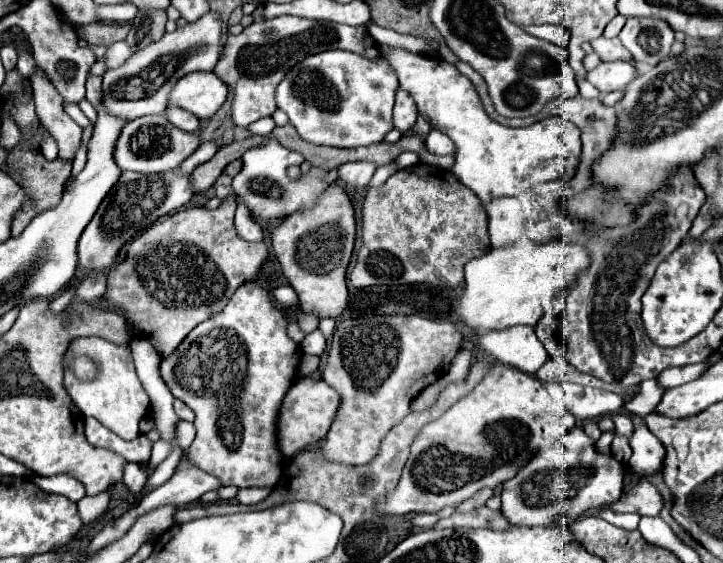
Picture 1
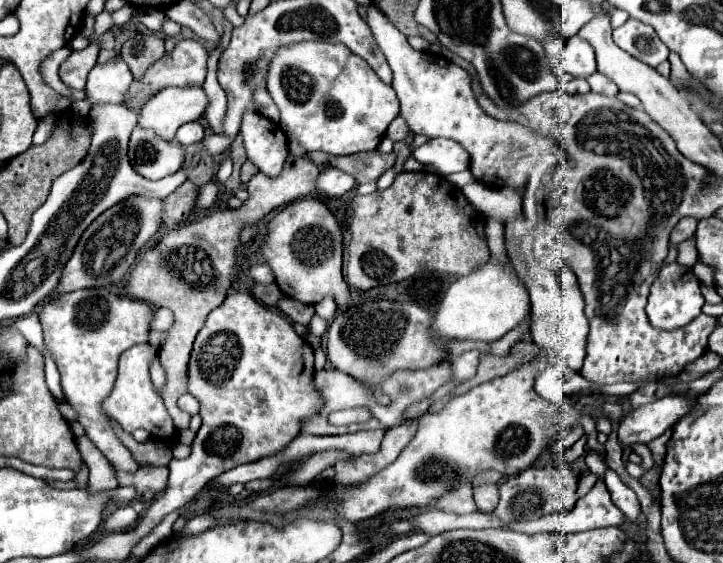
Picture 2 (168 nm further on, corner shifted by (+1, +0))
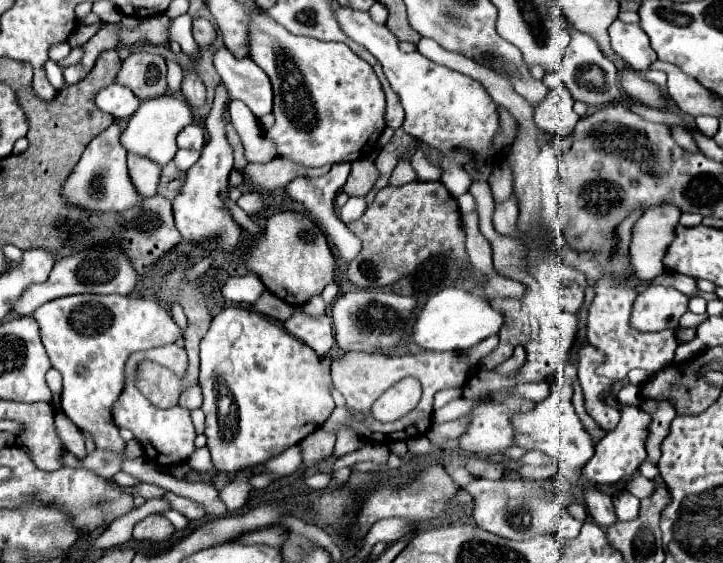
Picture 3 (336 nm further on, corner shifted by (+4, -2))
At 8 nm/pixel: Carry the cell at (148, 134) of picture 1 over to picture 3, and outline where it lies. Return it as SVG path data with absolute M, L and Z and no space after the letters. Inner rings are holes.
M129 156L129 178L137 188L139 196L143 198L155 196L159 176L161 176L161 168L157 168L157 164L153 164L151 160L141 160L137 156Z

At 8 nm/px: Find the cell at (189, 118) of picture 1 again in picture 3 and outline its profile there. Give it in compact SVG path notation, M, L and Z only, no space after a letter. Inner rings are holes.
M197 124L185 126L177 134L177 146L179 148L187 148L187 150L201 150L205 146L205 132L203 132L203 128L197 126Z

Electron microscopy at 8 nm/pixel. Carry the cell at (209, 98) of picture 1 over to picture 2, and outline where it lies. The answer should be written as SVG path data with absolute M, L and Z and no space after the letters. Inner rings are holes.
M202 86L164 88L142 106L138 124L156 130L162 138L174 140L176 130L186 122L198 120L206 106L208 96Z

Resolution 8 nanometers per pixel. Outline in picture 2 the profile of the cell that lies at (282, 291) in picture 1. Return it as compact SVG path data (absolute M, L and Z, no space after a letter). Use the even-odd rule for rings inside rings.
M256 284L256 286L252 288L252 294L254 294L254 296L258 296L258 300L260 300L262 304L272 306L272 308L276 308L276 306L278 306L278 302L284 298L284 294L280 292L280 288L278 288L276 284L268 284L268 286Z

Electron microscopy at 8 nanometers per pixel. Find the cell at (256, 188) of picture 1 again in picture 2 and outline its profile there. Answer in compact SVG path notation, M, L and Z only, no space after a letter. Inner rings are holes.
M248 112L244 114L240 134L244 136L248 160L254 162L258 170L268 178L276 178L282 172L284 162L288 158L284 130L276 122L264 118L262 114Z

